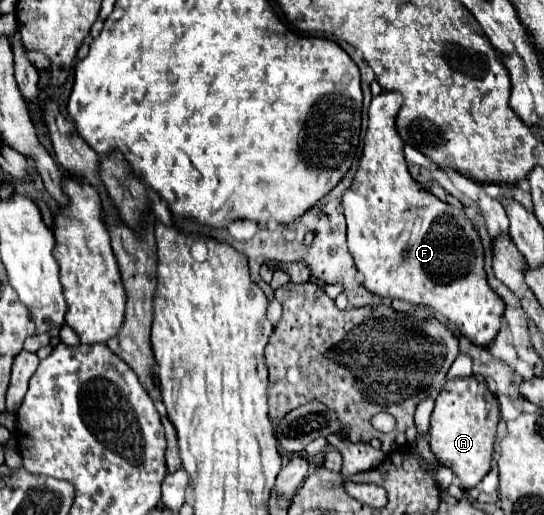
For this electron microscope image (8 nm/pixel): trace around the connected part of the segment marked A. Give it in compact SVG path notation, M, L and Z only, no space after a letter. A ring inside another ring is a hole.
M474 377L448 381L436 397L430 417L430 449L442 465L452 469L466 491L476 487L490 471L498 421L500 409L496 397Z

